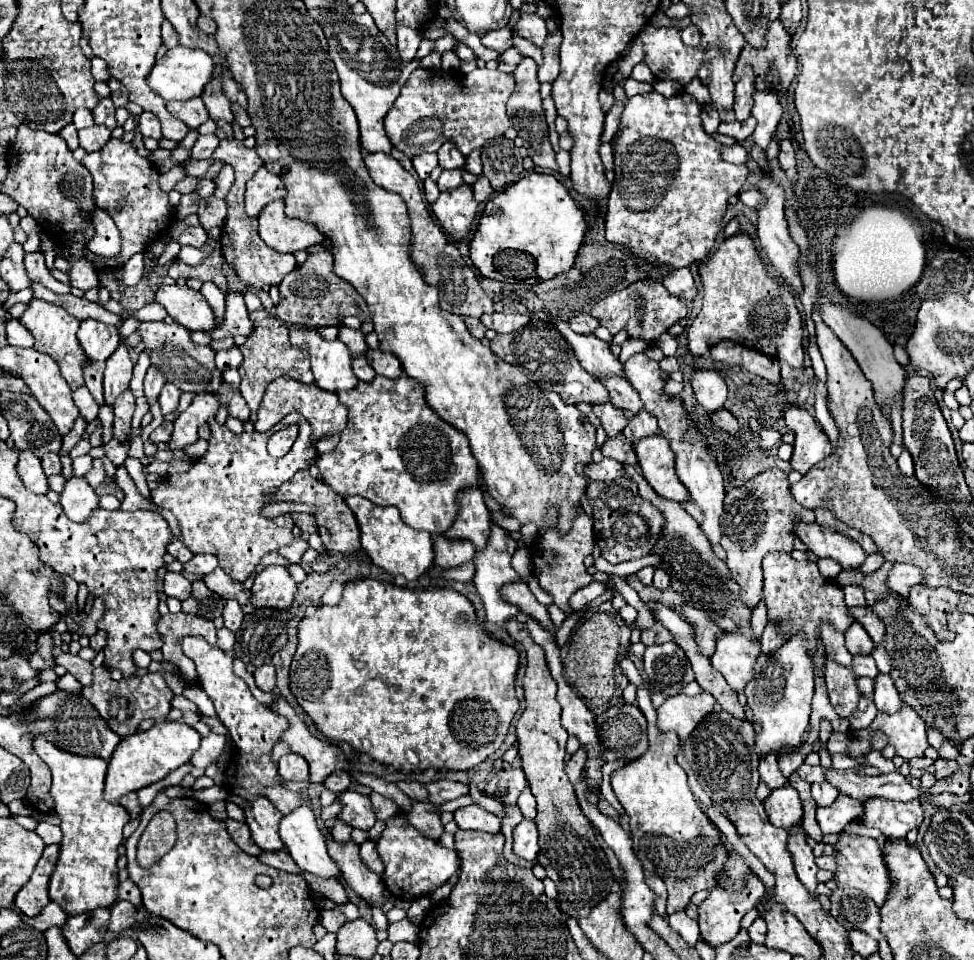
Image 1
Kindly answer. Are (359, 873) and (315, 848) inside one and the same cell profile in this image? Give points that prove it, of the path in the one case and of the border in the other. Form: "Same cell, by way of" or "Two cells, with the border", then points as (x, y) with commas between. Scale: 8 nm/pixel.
Two cells, with the border (322, 832), (327, 845), (328, 853), (331, 855), (331, 858), (333, 858), (333, 860), (336, 862), (336, 865), (341, 869), (342, 881)

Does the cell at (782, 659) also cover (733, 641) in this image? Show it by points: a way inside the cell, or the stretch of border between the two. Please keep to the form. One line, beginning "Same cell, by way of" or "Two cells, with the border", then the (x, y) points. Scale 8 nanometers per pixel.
Two cells, with the border (744, 692), (745, 686), (754, 678), (754, 665), (757, 661), (758, 655), (761, 652)

